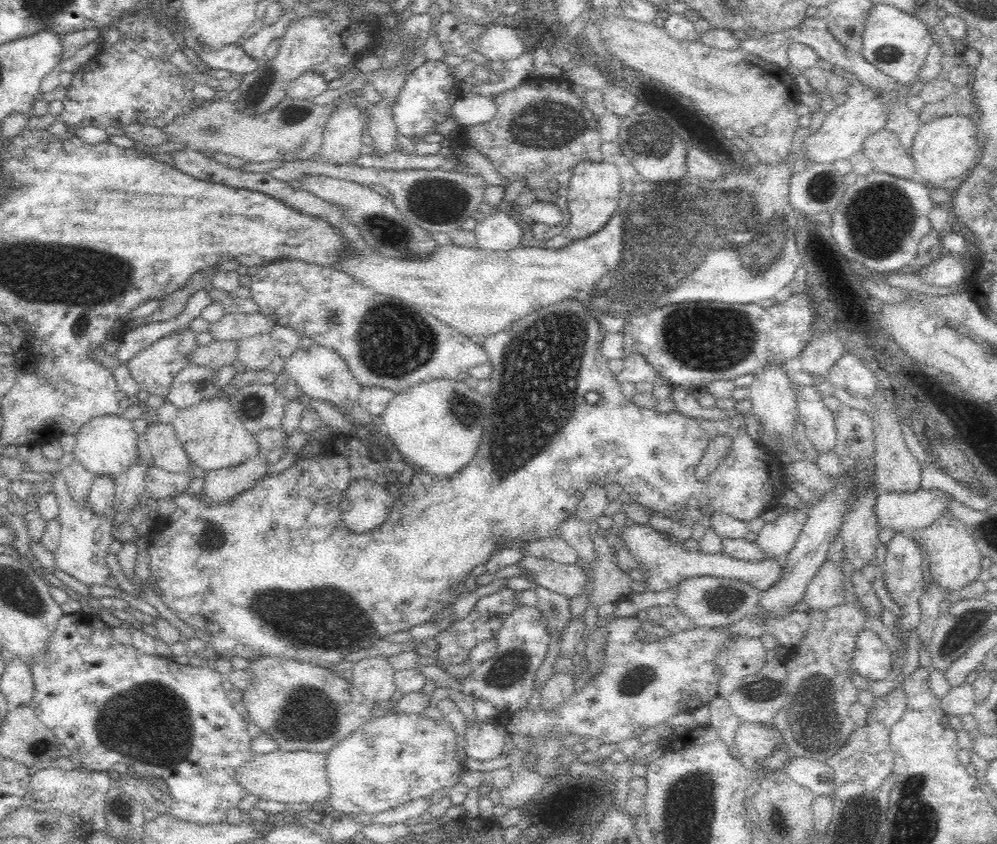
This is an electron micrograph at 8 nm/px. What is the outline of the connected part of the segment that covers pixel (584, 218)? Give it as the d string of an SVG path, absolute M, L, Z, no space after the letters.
M584 162L575 167L570 176L570 186L568 186L568 214L569 218L564 229L558 236L550 238L550 240L536 240L534 236L535 229L529 225L520 224L522 231L522 240L520 247L528 248L547 248L548 250L560 250L570 242L588 238L592 234L596 234L600 228L604 228L608 224L608 220L612 218L612 214L618 210L618 200L620 200L620 174L616 170L616 166L612 164L592 164L592 162Z

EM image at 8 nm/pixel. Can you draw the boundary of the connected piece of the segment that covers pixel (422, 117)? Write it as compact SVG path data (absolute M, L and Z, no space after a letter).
M427 60L407 76L404 87L393 106L393 119L398 134L411 139L424 138L434 130L434 127L452 117L452 104L462 95L459 82L452 72L454 67L455 64L447 66L441 61Z

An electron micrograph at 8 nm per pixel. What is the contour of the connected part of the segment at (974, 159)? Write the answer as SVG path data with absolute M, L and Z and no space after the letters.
M946 116L922 126L912 142L912 152L914 152L914 166L924 176L923 182L930 188L942 188L946 178L950 180L966 172L972 173L976 169L981 151L976 132L976 119L970 120L964 116Z

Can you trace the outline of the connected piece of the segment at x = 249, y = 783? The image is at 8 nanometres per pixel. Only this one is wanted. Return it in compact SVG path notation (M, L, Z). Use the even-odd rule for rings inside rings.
M279 749L270 754L255 755L252 760L244 762L236 777L250 795L259 796L261 799L276 800L288 806L308 802L321 807L326 798L332 795L326 775L326 760L328 753L325 752L310 750L290 752Z

